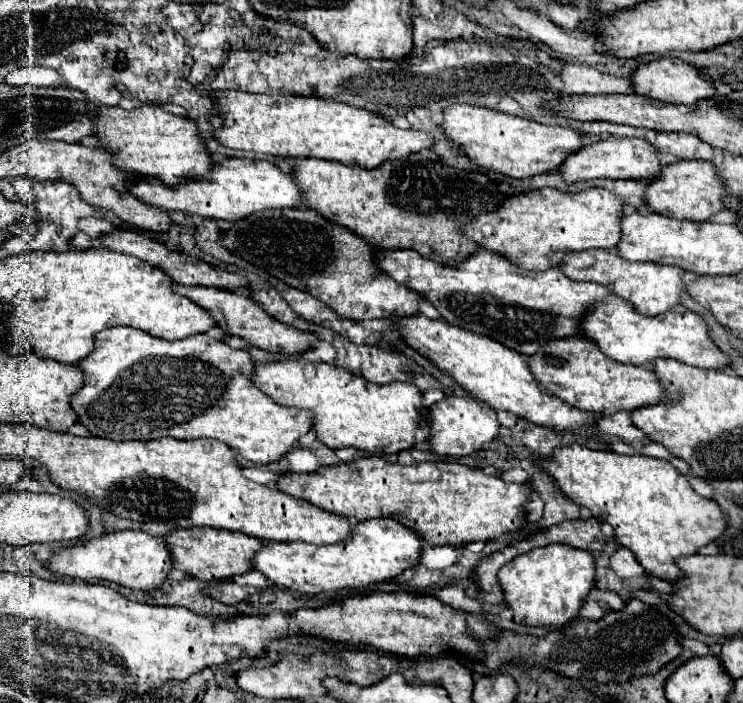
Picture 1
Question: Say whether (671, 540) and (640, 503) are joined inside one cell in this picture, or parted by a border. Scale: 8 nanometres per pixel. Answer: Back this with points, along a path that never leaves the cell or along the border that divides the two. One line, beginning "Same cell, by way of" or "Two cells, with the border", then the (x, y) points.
Same cell, by way of (667, 514)

